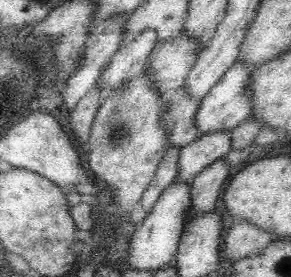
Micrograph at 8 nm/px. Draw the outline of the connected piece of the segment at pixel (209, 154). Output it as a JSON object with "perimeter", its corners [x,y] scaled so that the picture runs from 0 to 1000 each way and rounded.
{"perimeter":[[[742,473],[694,487],[660,516],[622,531],[612,581],[612,632],[601,646],[663,653],[708,599],[770,570],[794,545],[797,473]]]}

